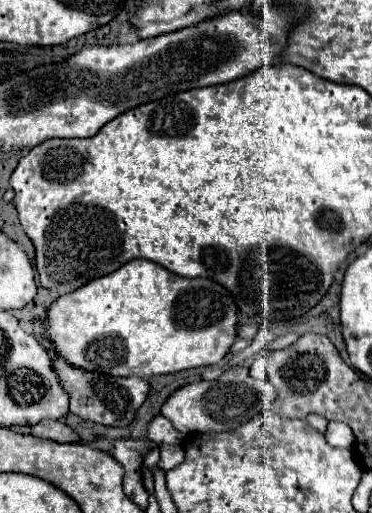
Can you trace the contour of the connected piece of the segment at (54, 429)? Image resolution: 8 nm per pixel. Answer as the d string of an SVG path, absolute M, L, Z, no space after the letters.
M40 421L38 425L32 425L30 429L32 429L34 437L42 437L42 439L54 439L60 443L78 441L78 435L60 421Z

